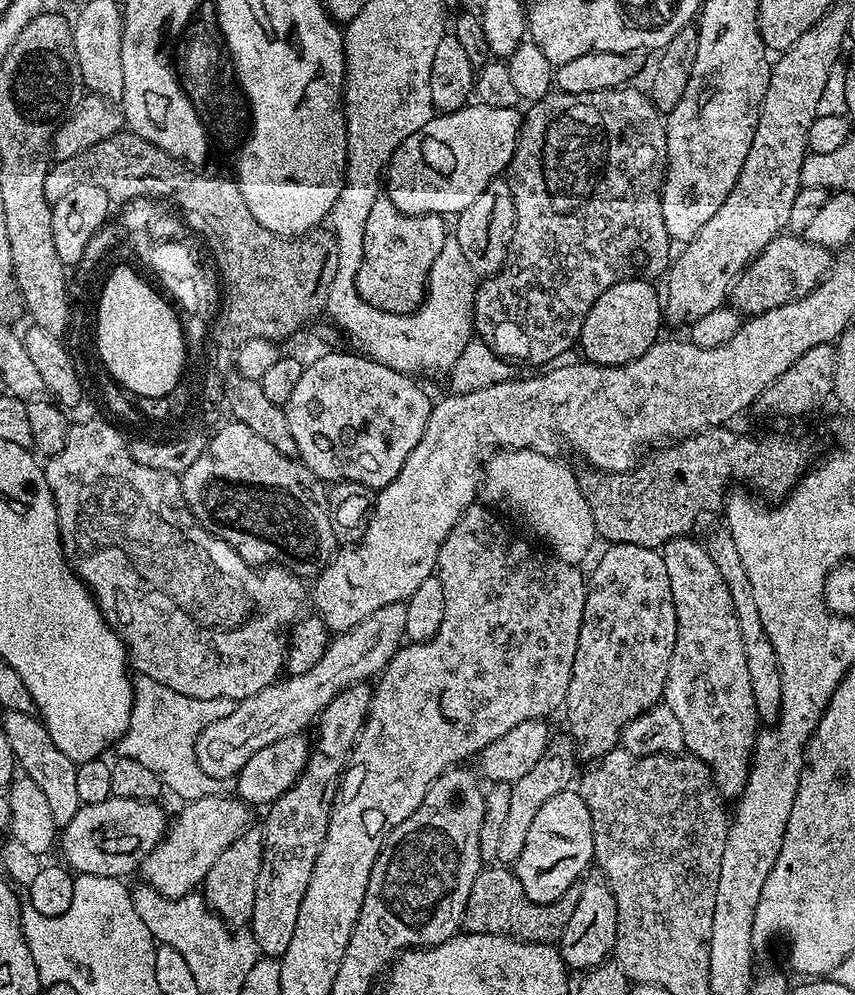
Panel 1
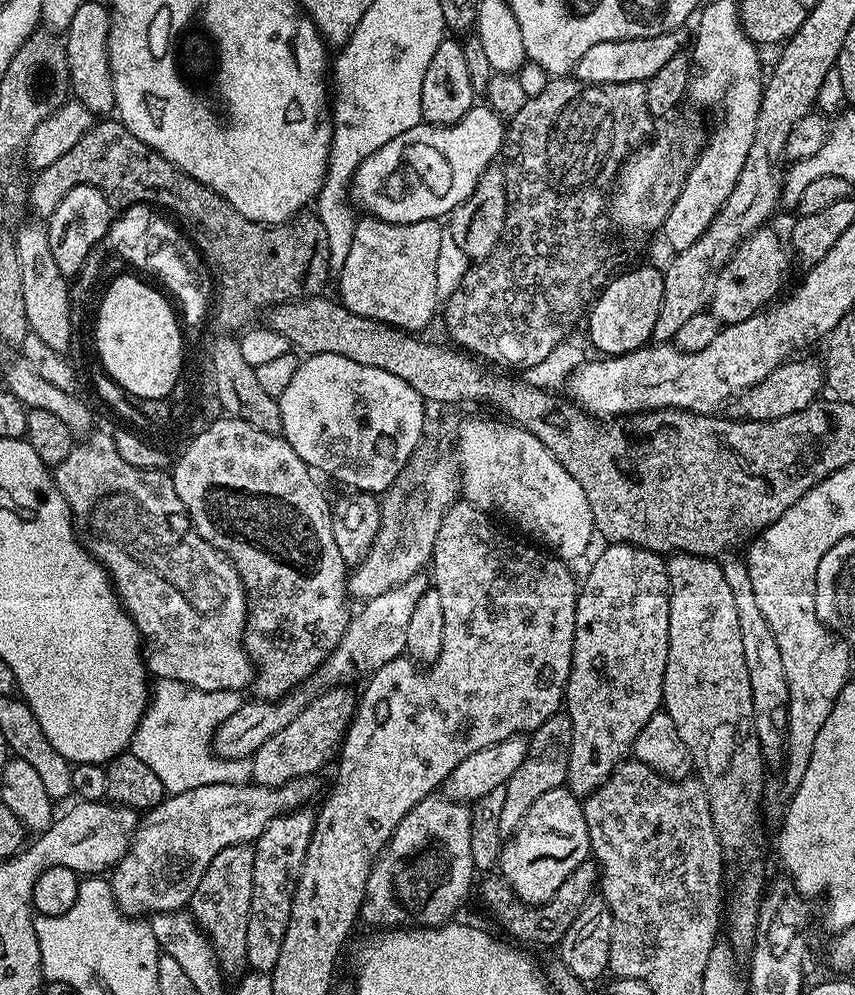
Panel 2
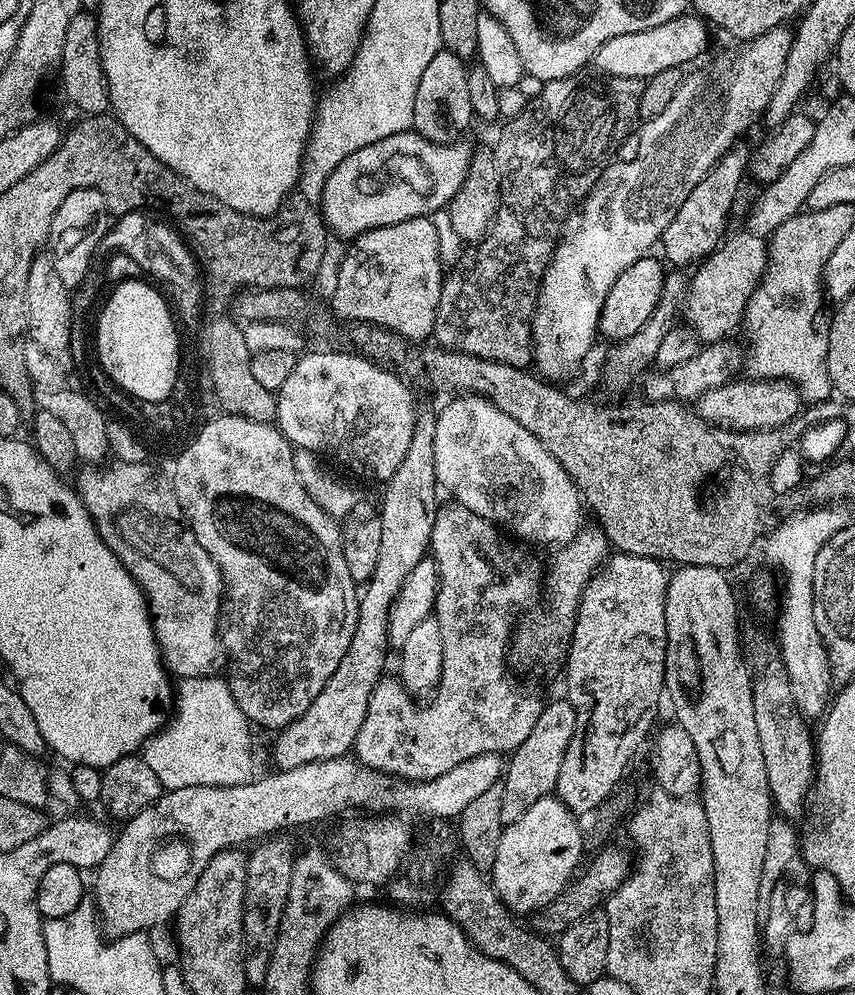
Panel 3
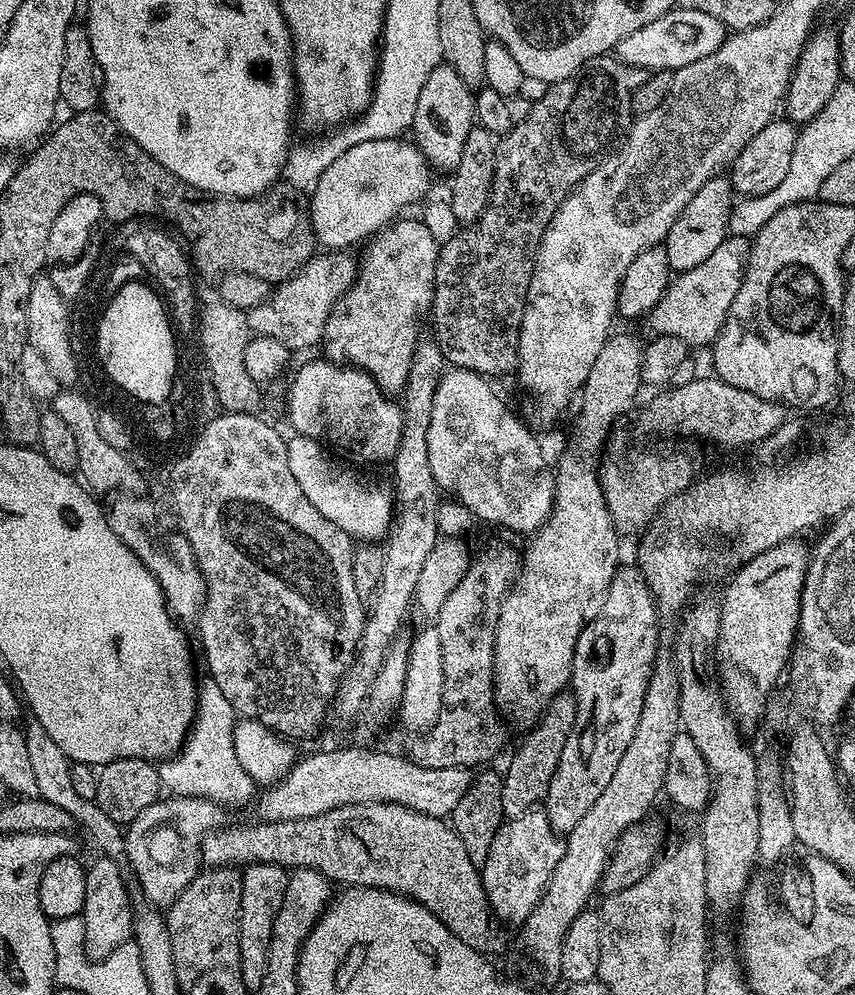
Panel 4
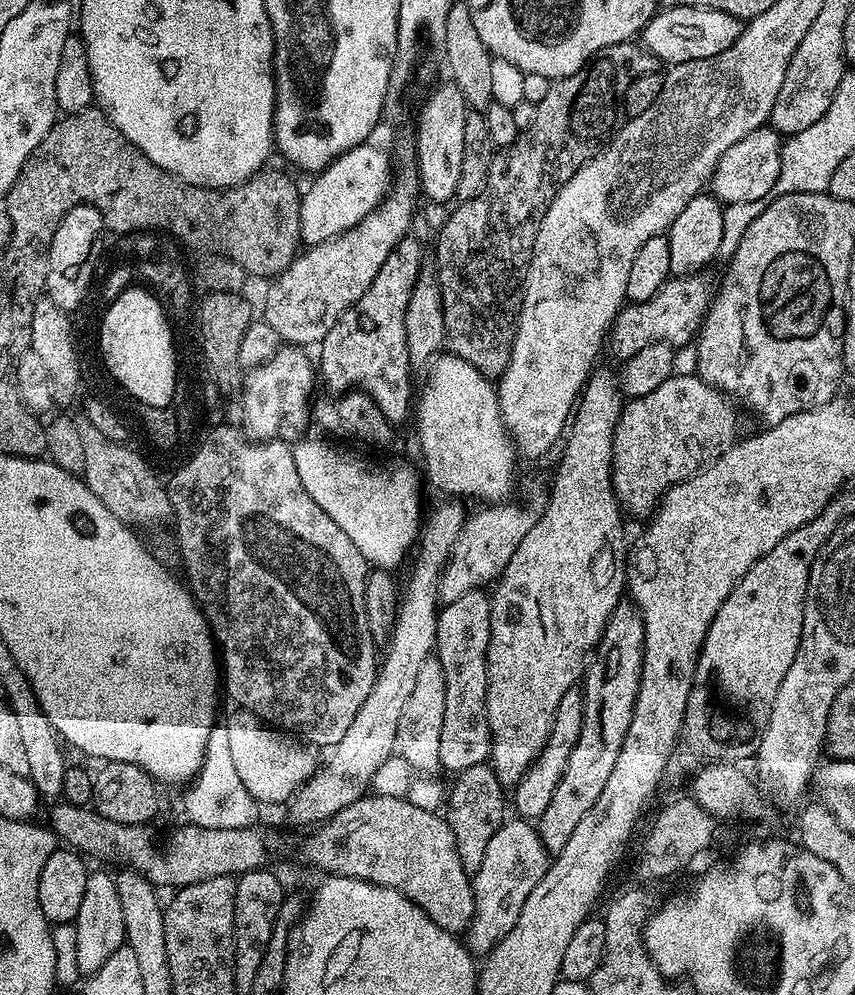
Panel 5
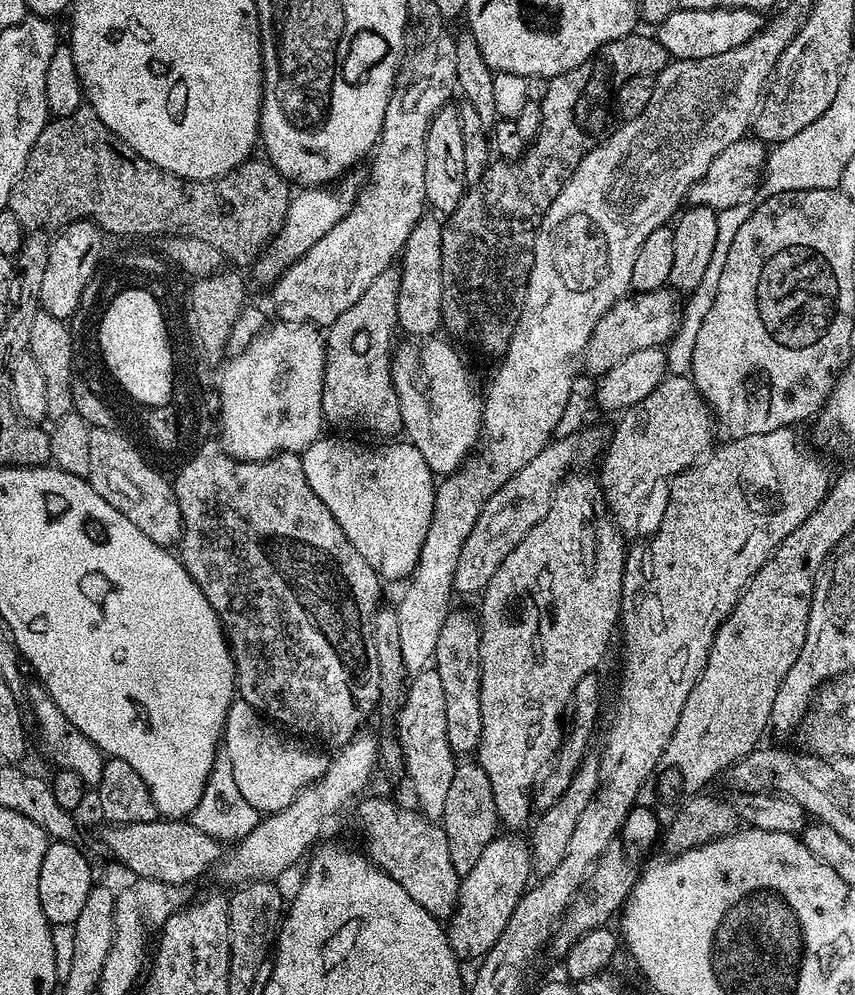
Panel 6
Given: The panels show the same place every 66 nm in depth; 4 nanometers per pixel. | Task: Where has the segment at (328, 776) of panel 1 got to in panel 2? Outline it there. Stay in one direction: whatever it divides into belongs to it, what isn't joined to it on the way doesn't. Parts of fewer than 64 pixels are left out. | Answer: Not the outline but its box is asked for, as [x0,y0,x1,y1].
[246,811,316,973]

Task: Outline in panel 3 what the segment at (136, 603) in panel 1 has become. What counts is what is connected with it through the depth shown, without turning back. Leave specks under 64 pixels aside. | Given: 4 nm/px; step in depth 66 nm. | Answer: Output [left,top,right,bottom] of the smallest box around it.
[75,462,225,678]

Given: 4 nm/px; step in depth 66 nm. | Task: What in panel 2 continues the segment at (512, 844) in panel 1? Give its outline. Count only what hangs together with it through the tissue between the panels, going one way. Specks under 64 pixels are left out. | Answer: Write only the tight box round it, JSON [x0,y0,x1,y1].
[499,710,572,838]

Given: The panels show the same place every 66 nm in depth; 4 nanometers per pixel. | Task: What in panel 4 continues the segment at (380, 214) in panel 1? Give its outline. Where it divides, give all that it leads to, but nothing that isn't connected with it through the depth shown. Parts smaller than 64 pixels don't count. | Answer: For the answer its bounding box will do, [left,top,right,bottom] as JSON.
[323,219,440,394]

